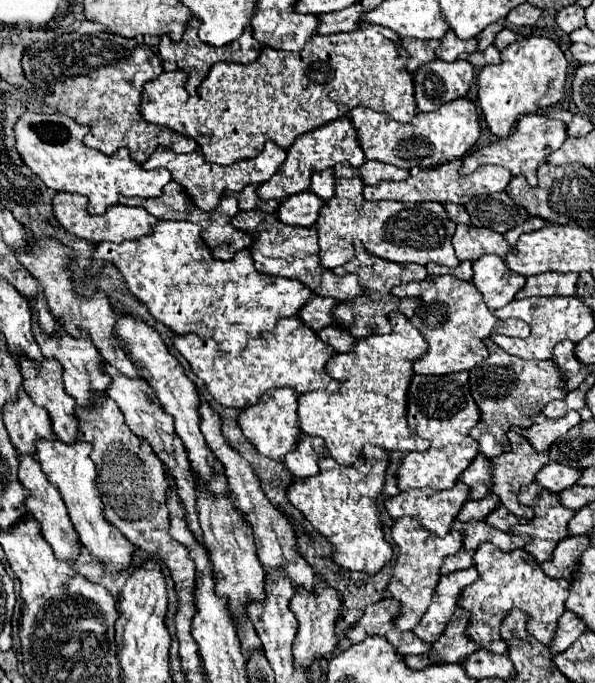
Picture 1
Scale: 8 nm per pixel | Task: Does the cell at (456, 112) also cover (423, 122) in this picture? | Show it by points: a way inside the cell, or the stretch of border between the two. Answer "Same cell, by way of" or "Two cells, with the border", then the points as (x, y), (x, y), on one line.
Same cell, by way of (440, 119)

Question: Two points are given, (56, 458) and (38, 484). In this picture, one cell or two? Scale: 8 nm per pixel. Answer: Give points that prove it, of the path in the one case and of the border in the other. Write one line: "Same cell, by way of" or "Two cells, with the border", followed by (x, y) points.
Two cells, with the border (35, 455), (48, 481), (51, 481), (58, 488), (66, 504), (70, 521), (72, 521), (74, 529), (77, 531), (81, 546)

